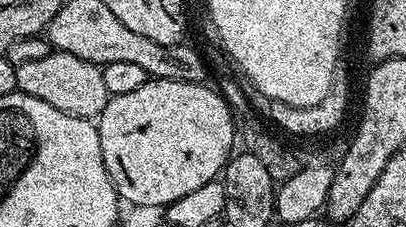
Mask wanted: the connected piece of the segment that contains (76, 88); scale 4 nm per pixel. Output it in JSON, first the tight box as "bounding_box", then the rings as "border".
{"bounding_box":[16,50,110,120],"border":[[[53,50],[44,54],[44,58],[17,65],[16,89],[32,98],[40,98],[40,102],[48,102],[48,106],[56,106],[56,110],[64,110],[64,114],[85,120],[101,116],[110,99],[108,90],[104,90],[104,74],[99,65],[84,62],[84,58],[76,58],[76,54]]]}

